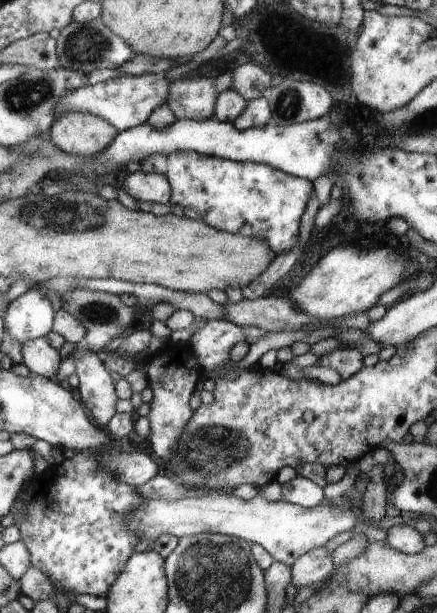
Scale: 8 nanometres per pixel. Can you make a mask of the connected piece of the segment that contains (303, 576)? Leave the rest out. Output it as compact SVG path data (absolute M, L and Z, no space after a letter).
M324 546L310 550L291 565L291 587L298 588L305 585L314 585L314 583L318 583L318 581L322 581L322 579L328 577L334 566L332 552L326 551Z

